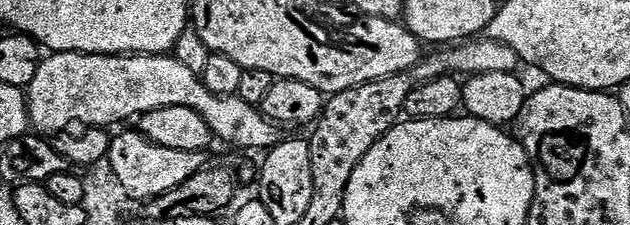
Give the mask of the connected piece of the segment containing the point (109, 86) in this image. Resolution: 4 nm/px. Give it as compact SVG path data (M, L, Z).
M50 53L35 72L35 80L27 88L29 103L29 125L42 136L56 136L68 131L72 122L81 128L99 126L117 128L120 122L128 118L136 119L143 114L155 112L158 108L191 108L207 120L214 139L230 142L241 150L261 150L268 152L282 141L283 134L277 123L266 118L258 107L247 104L239 97L224 98L215 96L215 92L202 84L200 77L185 62L169 54L66 54Z

